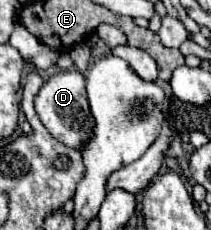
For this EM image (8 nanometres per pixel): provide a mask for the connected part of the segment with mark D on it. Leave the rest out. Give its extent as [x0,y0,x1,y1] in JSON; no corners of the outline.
[34,71,94,151]

